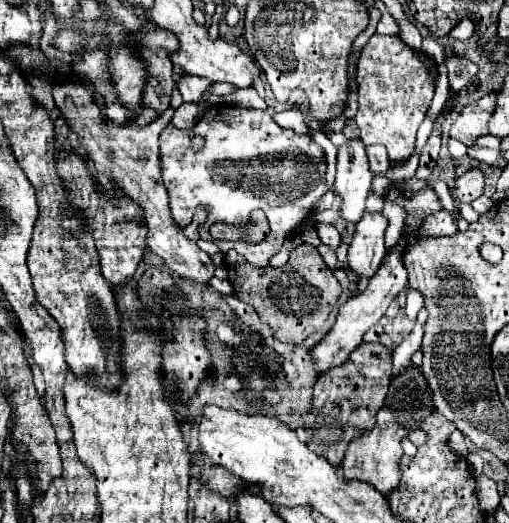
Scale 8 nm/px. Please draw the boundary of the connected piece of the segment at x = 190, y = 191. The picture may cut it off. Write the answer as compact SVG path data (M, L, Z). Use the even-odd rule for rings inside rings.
M218 104L210 106L202 118L196 122L194 128L178 130L174 126L166 126L160 134L160 154L162 154L162 180L170 196L170 210L172 218L178 222L180 228L190 224L190 218L194 214L194 208L204 204L208 208L208 220L200 228L200 238L214 242L224 254L228 250L236 250L242 254L250 264L254 266L268 266L270 258L276 256L284 244L284 240L292 234L298 234L302 230L302 224L312 214L314 204L326 194L326 156L324 150L310 138L300 136L288 128L280 128L274 118L266 110L244 110L234 108L230 104ZM200 136L204 140L202 150L192 148L192 138ZM264 208L264 214L270 224L270 234L258 242L258 244L246 244L246 240L238 242L226 242L226 240L214 240L208 232L208 226L216 222L226 222L234 226L242 226L250 220L252 210Z

